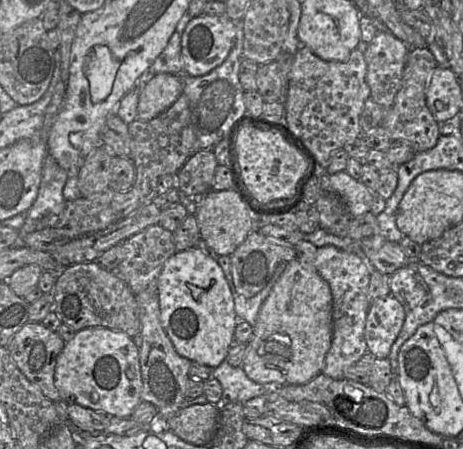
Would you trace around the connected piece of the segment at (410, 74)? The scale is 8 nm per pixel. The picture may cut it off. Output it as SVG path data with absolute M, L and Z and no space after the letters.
M409 48L400 89L396 93L392 106L389 109L384 110L384 117L380 125L385 128L392 140L407 140L416 153L432 149L437 144L438 138L440 136L438 122L436 122L426 104L426 88L428 80L432 71L436 67L437 61L428 48Z

